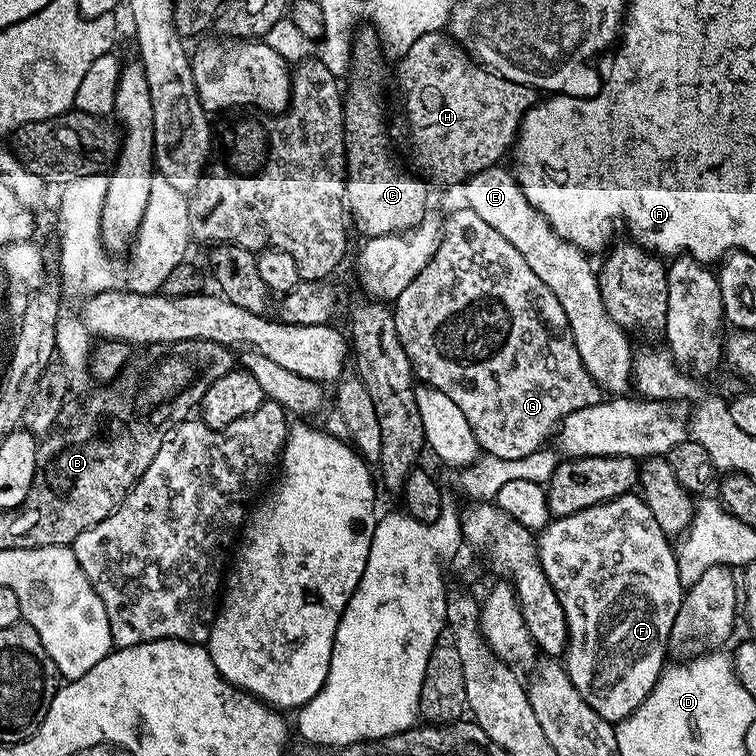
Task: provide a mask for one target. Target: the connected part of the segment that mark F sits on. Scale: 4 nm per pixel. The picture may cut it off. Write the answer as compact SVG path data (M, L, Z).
M640 494L619 496L613 500L607 500L601 504L590 506L586 510L578 510L578 514L555 517L551 523L539 529L538 532L541 565L548 575L550 584L552 584L560 604L562 604L564 614L567 616L569 638L566 651L566 671L571 678L572 684L582 694L583 700L600 717L611 724L624 720L648 697L666 664L666 661L664 661L666 658L666 648L670 646L673 624L676 621L676 615L680 609L681 602L684 600L686 591L686 585L680 580L680 575L678 574L676 553L673 545L670 546L668 543L670 543L668 533L662 530L662 526L658 526L650 506L644 501L643 495Z

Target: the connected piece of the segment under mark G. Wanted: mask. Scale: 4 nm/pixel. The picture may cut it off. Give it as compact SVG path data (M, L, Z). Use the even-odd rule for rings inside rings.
M460 206L457 212L449 214L448 221L443 221L442 239L434 258L424 267L422 274L418 274L418 278L414 278L414 282L410 282L406 290L402 290L402 294L394 302L394 315L398 338L412 364L415 379L421 385L438 389L458 405L458 410L466 414L466 422L470 422L476 441L485 453L504 459L526 458L528 454L543 449L549 443L547 440L559 429L560 423L570 414L586 406L601 403L602 389L594 382L594 378L590 378L586 366L582 366L582 358L578 358L578 346L574 346L572 331L566 322L566 313L562 311L558 298L554 298L550 286L546 286L546 282L542 282L542 278L538 278L538 274L530 270L526 258L522 258L522 254L518 254L518 250L514 250L514 246L510 246L510 242L506 242L506 238L502 238L498 230L494 230L494 226L482 222L482 218L478 218L478 214L474 214L474 210L467 206Z

